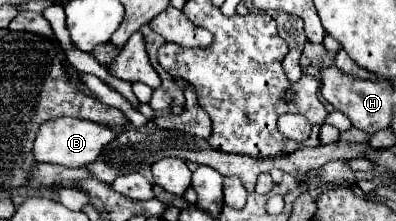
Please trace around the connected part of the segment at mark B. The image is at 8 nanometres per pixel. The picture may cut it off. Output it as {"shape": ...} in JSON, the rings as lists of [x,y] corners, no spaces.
{"shape":[[[55,118],[55,120],[49,120],[41,126],[41,130],[35,138],[33,154],[35,154],[37,162],[79,168],[79,166],[91,164],[91,160],[97,160],[97,156],[103,152],[103,148],[116,137],[117,130],[97,124],[97,122],[75,120],[75,118]]]}

